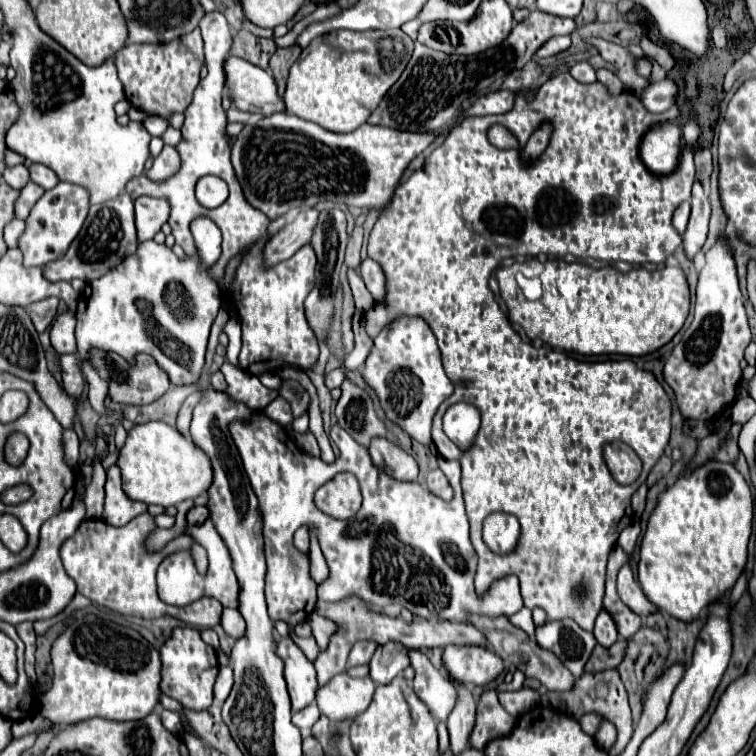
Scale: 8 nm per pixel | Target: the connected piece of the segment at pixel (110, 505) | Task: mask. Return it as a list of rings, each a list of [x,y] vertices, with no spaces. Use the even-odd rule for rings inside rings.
[[[113,464],[107,470],[107,484],[105,484],[105,512],[103,520],[113,524],[113,526],[123,526],[129,524],[135,516],[147,510],[145,502],[131,500],[123,492],[123,480],[121,480],[121,470],[117,464]]]

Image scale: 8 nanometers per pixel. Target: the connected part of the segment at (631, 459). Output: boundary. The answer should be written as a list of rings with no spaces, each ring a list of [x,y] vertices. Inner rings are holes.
[[[611,442],[603,450],[605,462],[619,484],[633,484],[641,474],[641,462],[633,448],[623,442]]]

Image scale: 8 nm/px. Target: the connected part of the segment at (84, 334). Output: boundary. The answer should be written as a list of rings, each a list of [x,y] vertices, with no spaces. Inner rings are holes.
[[[199,216],[195,218],[195,222],[191,222],[191,234],[197,244],[195,258],[179,260],[169,246],[147,240],[139,244],[139,250],[125,258],[115,270],[109,270],[105,276],[87,282],[77,304],[75,336],[81,360],[87,360],[91,350],[103,350],[115,352],[131,364],[135,362],[133,358],[139,352],[145,352],[151,354],[157,364],[169,374],[171,384],[189,384],[199,378],[205,362],[209,330],[217,316],[217,310],[221,308],[219,286],[207,274],[207,268],[219,260],[221,232],[213,220]],[[147,308],[151,308],[149,312],[153,322],[181,342],[185,356],[171,358],[151,340],[151,322],[143,314],[143,310]]]

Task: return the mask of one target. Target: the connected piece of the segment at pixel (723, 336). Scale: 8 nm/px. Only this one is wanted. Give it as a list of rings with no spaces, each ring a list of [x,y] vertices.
[[[721,238],[707,254],[705,266],[699,272],[695,316],[691,326],[683,332],[681,342],[673,348],[663,368],[663,380],[675,392],[675,400],[683,420],[711,422],[727,404],[737,398],[741,382],[739,362],[751,342],[751,330],[743,306],[743,296],[737,282],[735,262],[729,254],[725,238]]]

